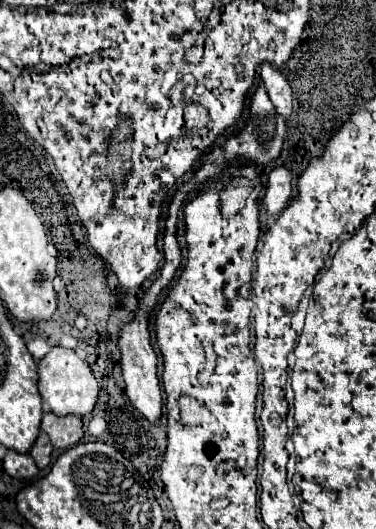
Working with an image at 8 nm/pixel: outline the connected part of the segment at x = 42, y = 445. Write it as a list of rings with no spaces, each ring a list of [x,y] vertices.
[[[41,432],[39,438],[35,440],[31,452],[29,452],[31,458],[35,460],[35,464],[39,466],[39,470],[43,470],[43,468],[47,468],[51,464],[51,452],[53,452],[53,446],[49,442],[49,436],[45,432]]]

